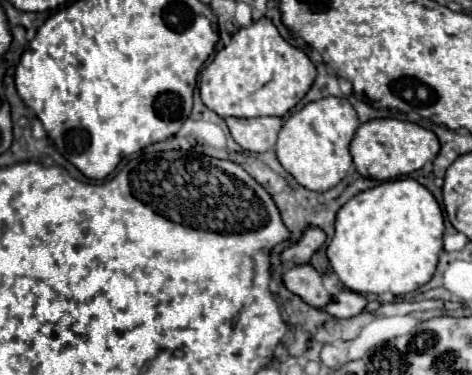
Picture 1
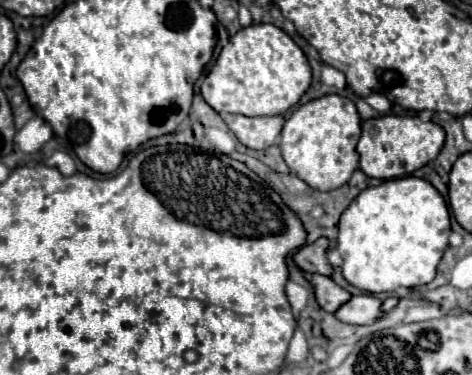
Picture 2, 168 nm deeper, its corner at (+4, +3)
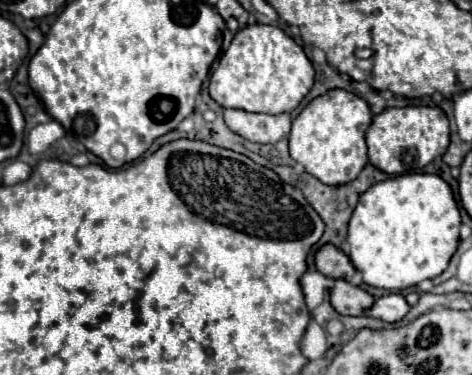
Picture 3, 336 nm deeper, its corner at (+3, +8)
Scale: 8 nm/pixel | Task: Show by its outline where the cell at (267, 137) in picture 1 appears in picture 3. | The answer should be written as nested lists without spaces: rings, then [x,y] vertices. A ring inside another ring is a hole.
[[[225,110],[225,124],[245,140],[259,144],[275,144],[291,130],[289,114],[251,114],[245,110]]]

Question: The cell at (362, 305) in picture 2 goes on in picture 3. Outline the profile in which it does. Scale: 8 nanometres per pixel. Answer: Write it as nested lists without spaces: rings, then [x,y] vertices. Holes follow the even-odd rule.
[[[387,294],[387,296],[377,298],[373,308],[367,310],[365,314],[385,320],[385,322],[401,322],[409,310],[411,310],[411,306],[407,304],[403,294]]]

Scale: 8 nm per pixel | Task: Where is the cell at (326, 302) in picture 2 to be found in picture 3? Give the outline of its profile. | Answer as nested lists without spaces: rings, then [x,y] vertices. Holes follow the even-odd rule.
[[[335,280],[335,288],[331,290],[331,304],[335,306],[335,310],[339,314],[343,314],[343,316],[363,316],[365,310],[369,310],[373,306],[373,302],[375,302],[375,298],[369,292],[365,292],[363,288],[353,286],[347,280]]]

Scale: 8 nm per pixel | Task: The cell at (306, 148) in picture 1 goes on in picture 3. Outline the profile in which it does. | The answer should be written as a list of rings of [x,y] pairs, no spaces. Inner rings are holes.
[[[335,88],[327,94],[315,98],[295,120],[289,134],[289,152],[295,162],[299,162],[307,174],[319,178],[323,184],[347,184],[359,176],[359,172],[367,164],[367,144],[365,144],[365,132],[371,126],[373,112],[369,108],[369,102],[365,102],[361,96]]]

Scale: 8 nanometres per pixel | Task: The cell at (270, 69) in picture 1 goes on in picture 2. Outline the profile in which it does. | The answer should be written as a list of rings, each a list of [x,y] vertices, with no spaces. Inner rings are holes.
[[[254,23],[250,27],[240,29],[236,35],[230,37],[228,45],[222,47],[216,63],[204,77],[200,91],[202,91],[204,101],[216,113],[238,113],[238,115],[248,115],[248,117],[284,115],[290,107],[294,107],[300,101],[300,97],[310,87],[310,81],[312,81],[312,69],[302,49],[276,25]]]

